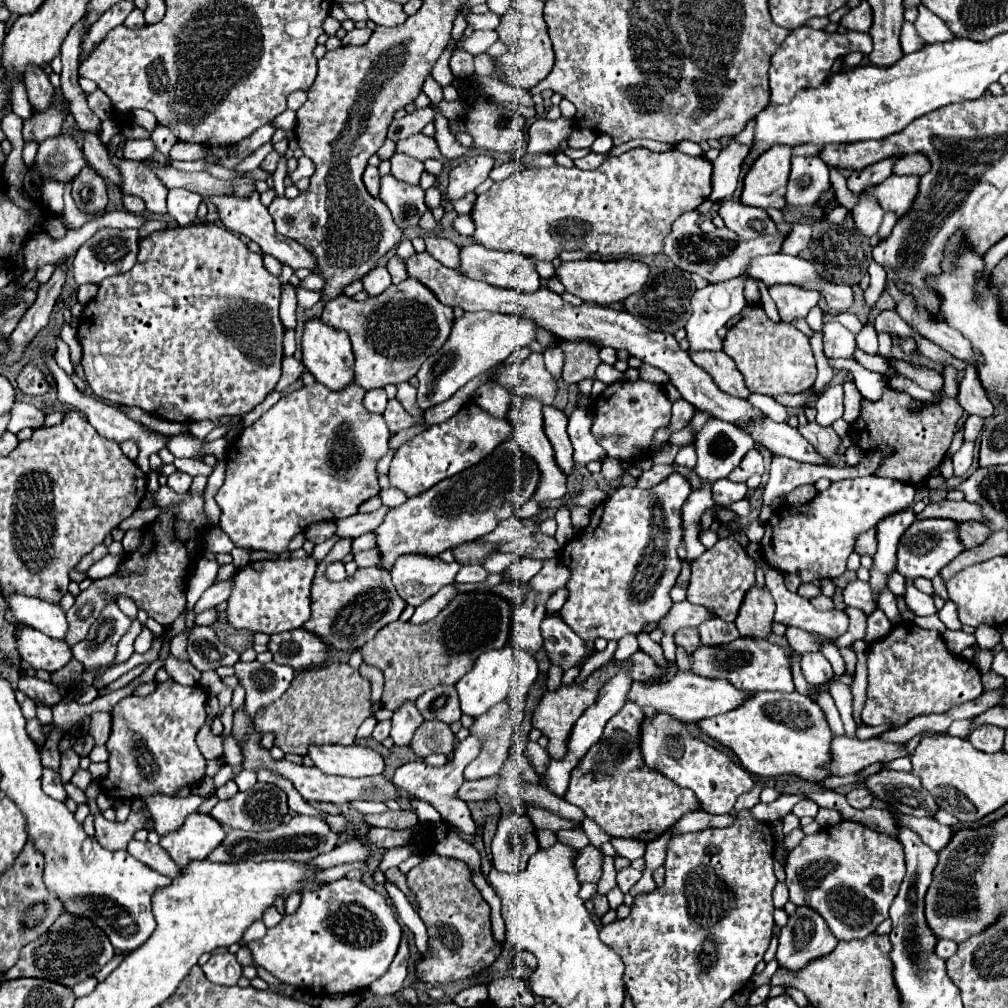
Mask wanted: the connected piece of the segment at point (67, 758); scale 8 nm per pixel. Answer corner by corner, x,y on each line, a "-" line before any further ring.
70,748
61,753
60,777
63,784
70,782
74,772
79,768
80,756

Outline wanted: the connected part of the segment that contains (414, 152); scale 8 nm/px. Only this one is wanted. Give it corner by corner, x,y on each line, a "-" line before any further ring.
416,132
416,134
408,136
406,140
398,142
396,150
398,150
398,152
404,152
404,154
408,154
408,156
414,156
414,158
418,158
418,160
438,158
440,162
448,164
448,160
440,156
440,150
438,150
438,146
436,146
436,140
424,136
422,132

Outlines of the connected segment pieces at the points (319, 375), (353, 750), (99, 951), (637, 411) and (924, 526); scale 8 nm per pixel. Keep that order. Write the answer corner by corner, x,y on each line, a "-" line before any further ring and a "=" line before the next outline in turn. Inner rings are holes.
318,318
310,320
304,328
302,362
304,362
306,370
316,378
316,382
324,384
326,388
330,388
334,392
344,390
354,380
354,354
352,354
348,334
340,332
340,330
334,330
334,328
328,328
=
310,744
308,748
310,758
318,766
354,766
360,770
360,776
376,776
384,770
384,760
378,752
364,748
364,746
342,746
342,744
-
370,764
370,766
368,766
=
64,912
48,928
48,932
44,932
44,936
36,938
34,942
26,944
20,950
20,960
8,972
4,972
2,980
46,978
46,980
52,980
52,982
72,988
74,984
86,980
88,976
94,976
112,958
114,958
114,948
112,948
108,936
104,936
104,932
100,932
100,928
96,928
86,918
68,916
=
638,378
636,382
614,382
594,400
594,422
592,434
610,458
632,462
650,450
652,436
656,428
666,426
670,420
670,400
662,384
646,382
=
916,520
900,540
896,572
908,578
934,578
946,564
960,556
966,548
960,540
960,522
956,520

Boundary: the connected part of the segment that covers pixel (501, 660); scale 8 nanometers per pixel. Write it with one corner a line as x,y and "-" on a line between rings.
506,644
500,650
482,652
474,660
472,670
466,676
462,676
462,680
458,680
458,684
456,684
462,712
476,718
476,716
484,714
488,708
492,708
494,704
498,704
500,700
504,700
508,696
514,672
516,672
516,656
514,656
514,648
510,644

